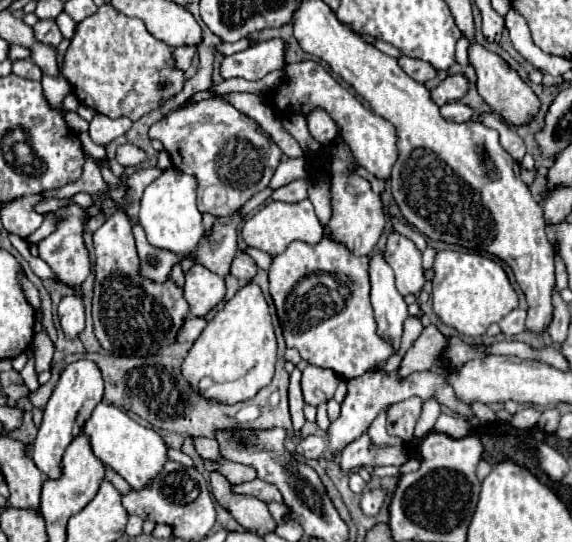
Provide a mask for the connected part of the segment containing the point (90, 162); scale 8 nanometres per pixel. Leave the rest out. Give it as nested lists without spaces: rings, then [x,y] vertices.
[[[82,148],[84,152],[84,170],[82,170],[82,176],[76,180],[76,182],[70,182],[62,188],[56,188],[56,190],[42,190],[42,196],[44,198],[70,198],[78,192],[88,192],[88,194],[104,194],[106,192],[106,182],[102,180],[100,176],[100,168],[96,166],[94,158]]]

